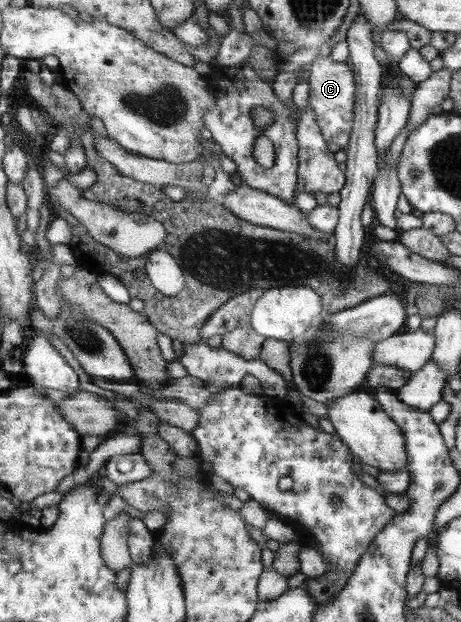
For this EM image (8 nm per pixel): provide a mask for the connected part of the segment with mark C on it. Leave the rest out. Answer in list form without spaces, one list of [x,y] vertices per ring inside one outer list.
[[[316,58],[310,64],[309,76],[309,104],[316,113],[318,126],[328,142],[341,146],[342,151],[347,150],[352,130],[352,109],[355,101],[355,80],[351,67],[347,62],[337,62],[330,59]]]

